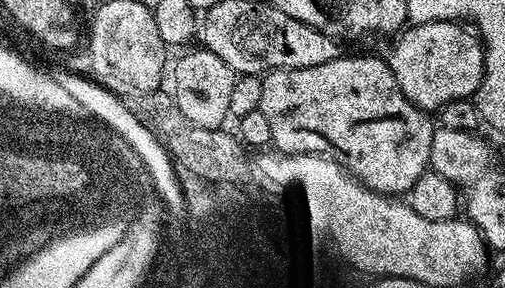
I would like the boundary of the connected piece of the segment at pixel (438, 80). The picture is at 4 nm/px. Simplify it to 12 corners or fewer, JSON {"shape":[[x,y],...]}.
{"shape":[[465,22],[415,23],[388,62],[422,111],[477,96],[486,49]]}

